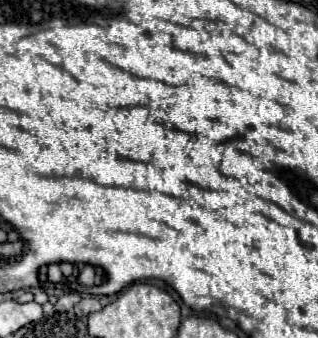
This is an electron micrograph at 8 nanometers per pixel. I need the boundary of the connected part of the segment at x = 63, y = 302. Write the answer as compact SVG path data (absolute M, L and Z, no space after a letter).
M69 292L69 294L63 294L57 302L55 302L55 310L57 312L69 312L77 302L81 300L81 296L77 292Z

